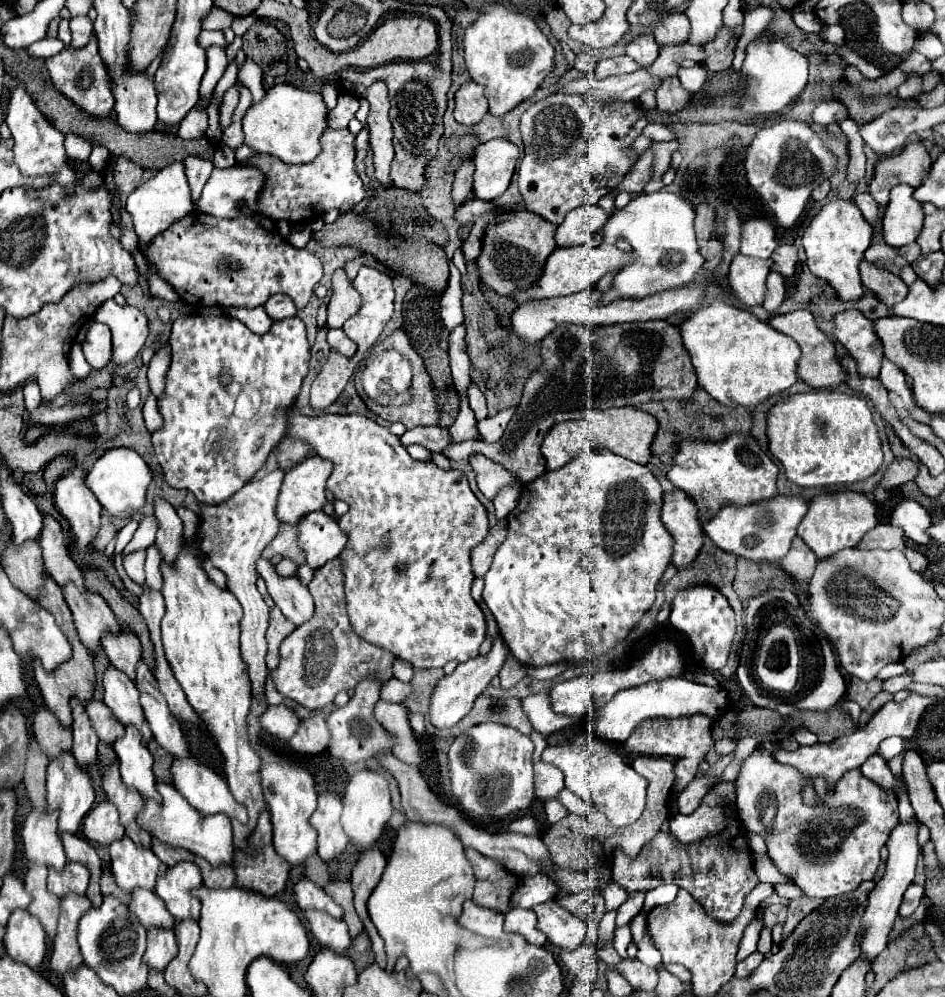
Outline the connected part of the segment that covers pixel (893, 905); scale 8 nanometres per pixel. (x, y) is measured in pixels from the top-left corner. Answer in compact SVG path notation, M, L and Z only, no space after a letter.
M898 821L898 825L894 827L894 831L888 837L888 861L886 861L886 873L884 877L876 883L876 887L872 889L870 897L868 897L868 907L866 907L866 917L862 919L862 943L860 943L860 953L868 955L868 957L876 957L878 953L882 953L888 945L888 937L894 925L894 919L898 917L898 907L902 901L902 893L906 891L906 887L914 881L914 871L916 871L916 859L920 853L918 847L918 821L906 823L906 821Z

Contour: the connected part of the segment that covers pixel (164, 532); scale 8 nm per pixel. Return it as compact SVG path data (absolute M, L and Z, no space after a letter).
M156 499L154 503L154 515L160 521L160 529L156 535L156 547L162 555L162 559L172 565L180 553L182 547L182 521L176 515L174 507L166 503L164 499Z

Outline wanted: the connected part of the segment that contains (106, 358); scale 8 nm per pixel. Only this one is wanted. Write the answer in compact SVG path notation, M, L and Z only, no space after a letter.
M94 321L88 329L82 351L84 351L86 361L94 369L104 369L112 359L112 335L110 335L108 325Z

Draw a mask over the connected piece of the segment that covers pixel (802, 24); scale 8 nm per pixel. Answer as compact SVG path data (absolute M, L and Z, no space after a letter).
M796 11L792 15L792 19L806 33L820 33L820 29L822 29L822 23L818 21L814 11Z

